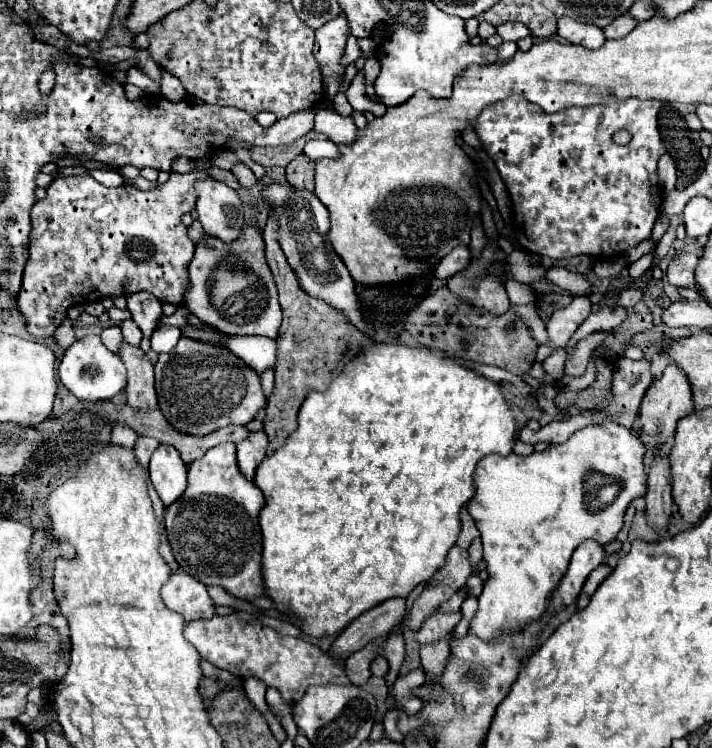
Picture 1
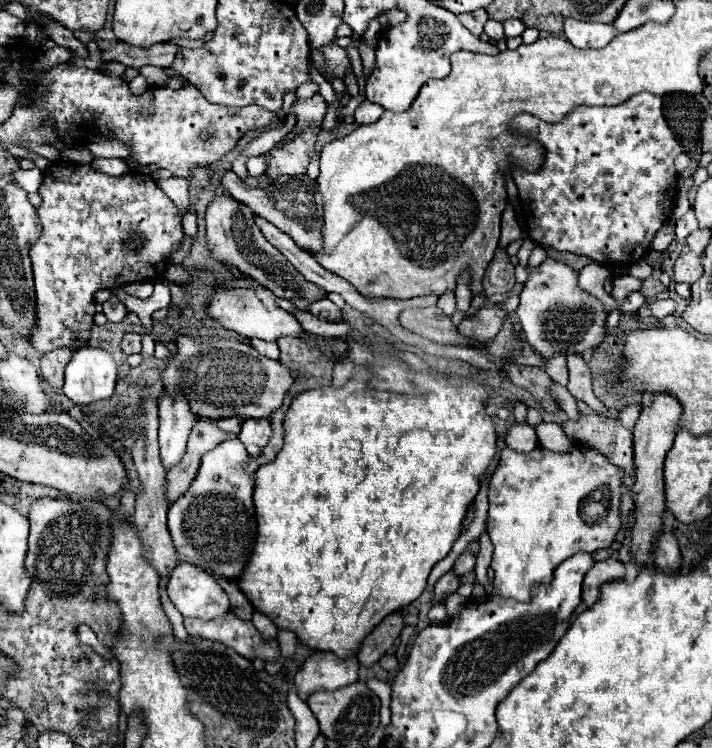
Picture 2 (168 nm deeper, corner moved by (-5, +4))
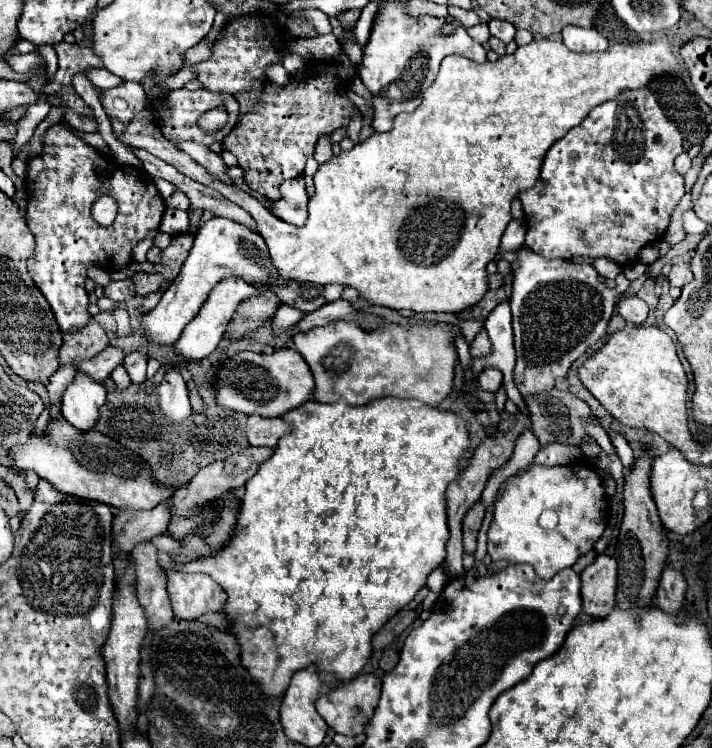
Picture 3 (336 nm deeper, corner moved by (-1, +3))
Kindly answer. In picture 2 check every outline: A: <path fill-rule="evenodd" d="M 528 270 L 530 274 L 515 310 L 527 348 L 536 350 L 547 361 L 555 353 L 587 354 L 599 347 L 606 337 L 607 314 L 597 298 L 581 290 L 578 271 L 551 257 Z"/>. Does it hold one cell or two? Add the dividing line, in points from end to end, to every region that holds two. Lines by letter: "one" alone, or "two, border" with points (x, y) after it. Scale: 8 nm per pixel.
A: one

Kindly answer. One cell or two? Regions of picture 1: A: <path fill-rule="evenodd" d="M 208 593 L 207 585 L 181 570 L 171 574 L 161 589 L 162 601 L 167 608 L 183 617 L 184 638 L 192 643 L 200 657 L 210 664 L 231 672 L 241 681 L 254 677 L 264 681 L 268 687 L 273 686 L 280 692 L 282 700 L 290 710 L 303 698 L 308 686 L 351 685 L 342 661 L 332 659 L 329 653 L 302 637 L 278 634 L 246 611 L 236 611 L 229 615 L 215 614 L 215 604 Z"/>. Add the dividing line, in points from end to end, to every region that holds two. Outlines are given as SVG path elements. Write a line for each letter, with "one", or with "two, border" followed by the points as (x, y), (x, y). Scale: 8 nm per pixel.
A: two, border (215, 614), (209, 619), (197, 619), (185, 623)

